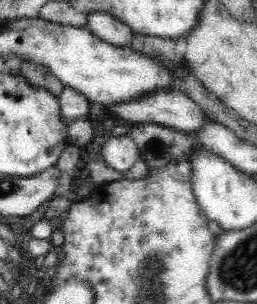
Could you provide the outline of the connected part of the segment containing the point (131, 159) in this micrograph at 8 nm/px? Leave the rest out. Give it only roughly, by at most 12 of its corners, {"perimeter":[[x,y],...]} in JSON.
{"perimeter":[[126,134],[106,135],[99,152],[108,167],[128,171],[139,157]]}

